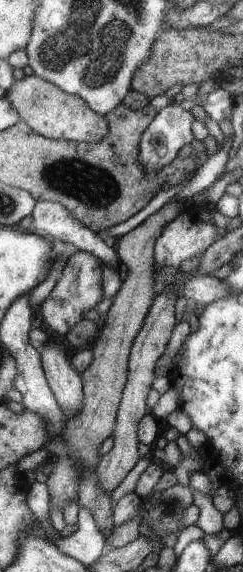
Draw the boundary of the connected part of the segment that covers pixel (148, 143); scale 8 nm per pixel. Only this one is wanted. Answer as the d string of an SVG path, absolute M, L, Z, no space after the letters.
M172 103L160 109L141 135L139 160L150 172L161 171L194 140L192 112Z

